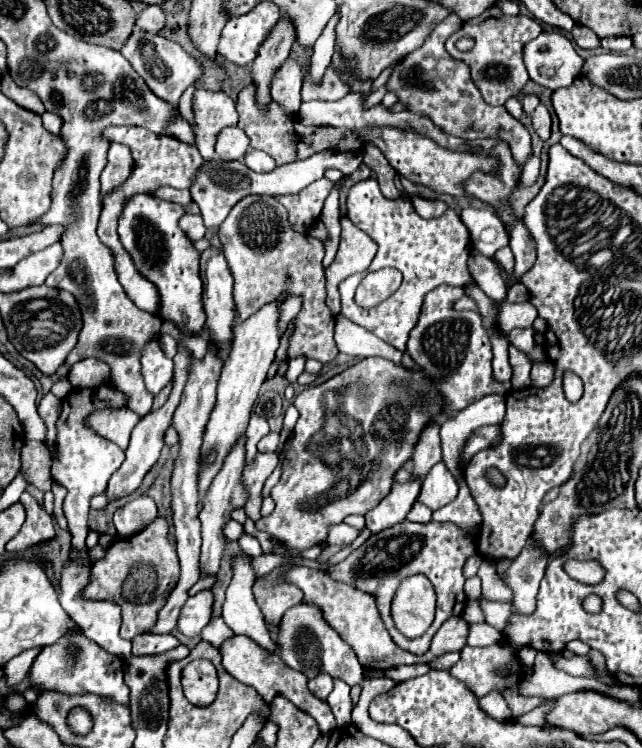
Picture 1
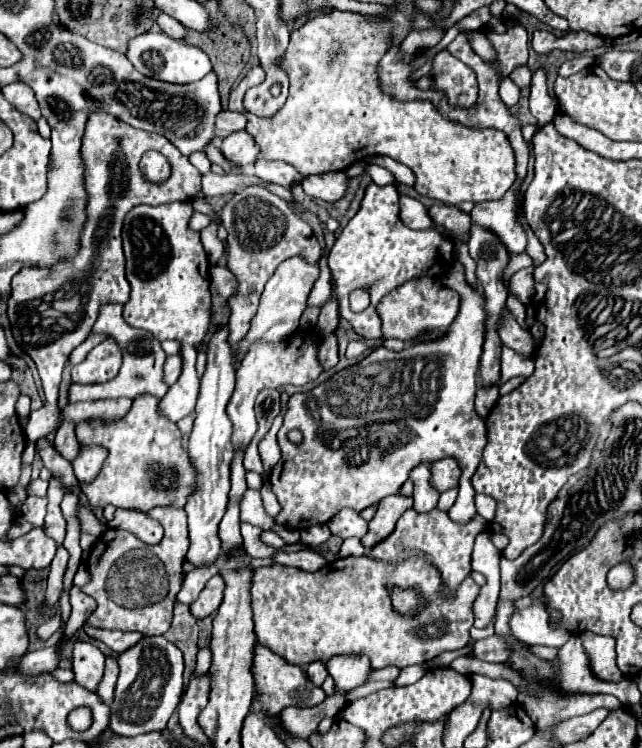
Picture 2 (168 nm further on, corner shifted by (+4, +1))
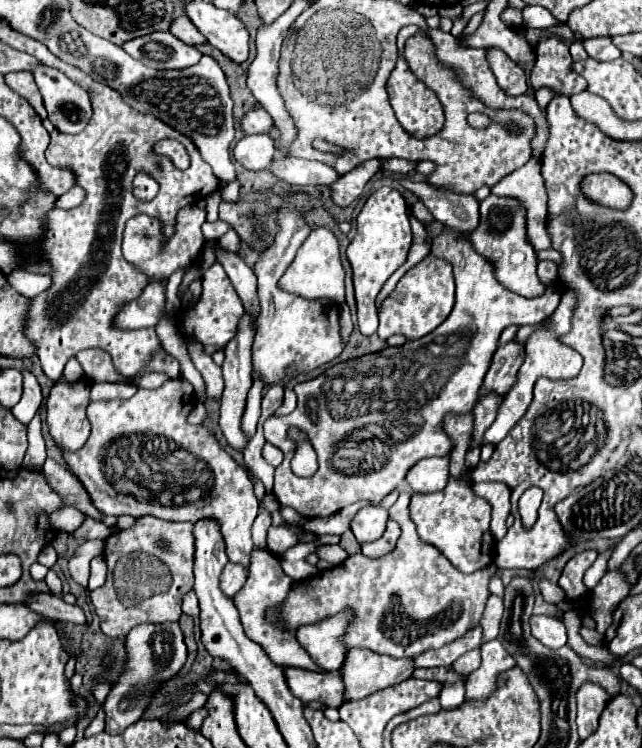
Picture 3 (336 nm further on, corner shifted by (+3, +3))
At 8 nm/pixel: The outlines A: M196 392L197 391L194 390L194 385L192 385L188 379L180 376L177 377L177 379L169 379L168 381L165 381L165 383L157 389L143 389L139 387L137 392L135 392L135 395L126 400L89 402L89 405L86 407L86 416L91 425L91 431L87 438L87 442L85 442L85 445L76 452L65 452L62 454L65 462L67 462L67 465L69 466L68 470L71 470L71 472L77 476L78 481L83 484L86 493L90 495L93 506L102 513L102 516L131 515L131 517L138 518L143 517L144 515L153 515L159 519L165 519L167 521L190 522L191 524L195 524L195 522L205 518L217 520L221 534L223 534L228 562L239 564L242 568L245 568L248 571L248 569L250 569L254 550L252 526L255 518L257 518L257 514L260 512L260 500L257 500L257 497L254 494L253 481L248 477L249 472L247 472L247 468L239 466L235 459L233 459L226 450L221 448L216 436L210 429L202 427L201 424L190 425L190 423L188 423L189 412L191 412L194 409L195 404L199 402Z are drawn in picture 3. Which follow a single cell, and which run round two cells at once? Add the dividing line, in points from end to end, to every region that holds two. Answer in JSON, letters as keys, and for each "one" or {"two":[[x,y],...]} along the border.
{"A":"one"}

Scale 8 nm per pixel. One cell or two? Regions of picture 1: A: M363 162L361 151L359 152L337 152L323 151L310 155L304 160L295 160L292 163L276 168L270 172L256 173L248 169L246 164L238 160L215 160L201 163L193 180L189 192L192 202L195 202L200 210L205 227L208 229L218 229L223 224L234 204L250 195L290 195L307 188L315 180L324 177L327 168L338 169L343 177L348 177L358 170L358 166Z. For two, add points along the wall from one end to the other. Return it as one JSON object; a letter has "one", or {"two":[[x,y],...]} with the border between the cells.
{"A":"one"}

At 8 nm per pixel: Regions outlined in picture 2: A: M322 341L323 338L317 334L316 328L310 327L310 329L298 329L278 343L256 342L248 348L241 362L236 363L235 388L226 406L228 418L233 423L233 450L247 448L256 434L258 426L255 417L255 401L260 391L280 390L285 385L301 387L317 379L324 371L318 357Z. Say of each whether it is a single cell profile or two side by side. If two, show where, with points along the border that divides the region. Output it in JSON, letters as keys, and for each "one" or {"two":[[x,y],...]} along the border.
{"A":"one"}

